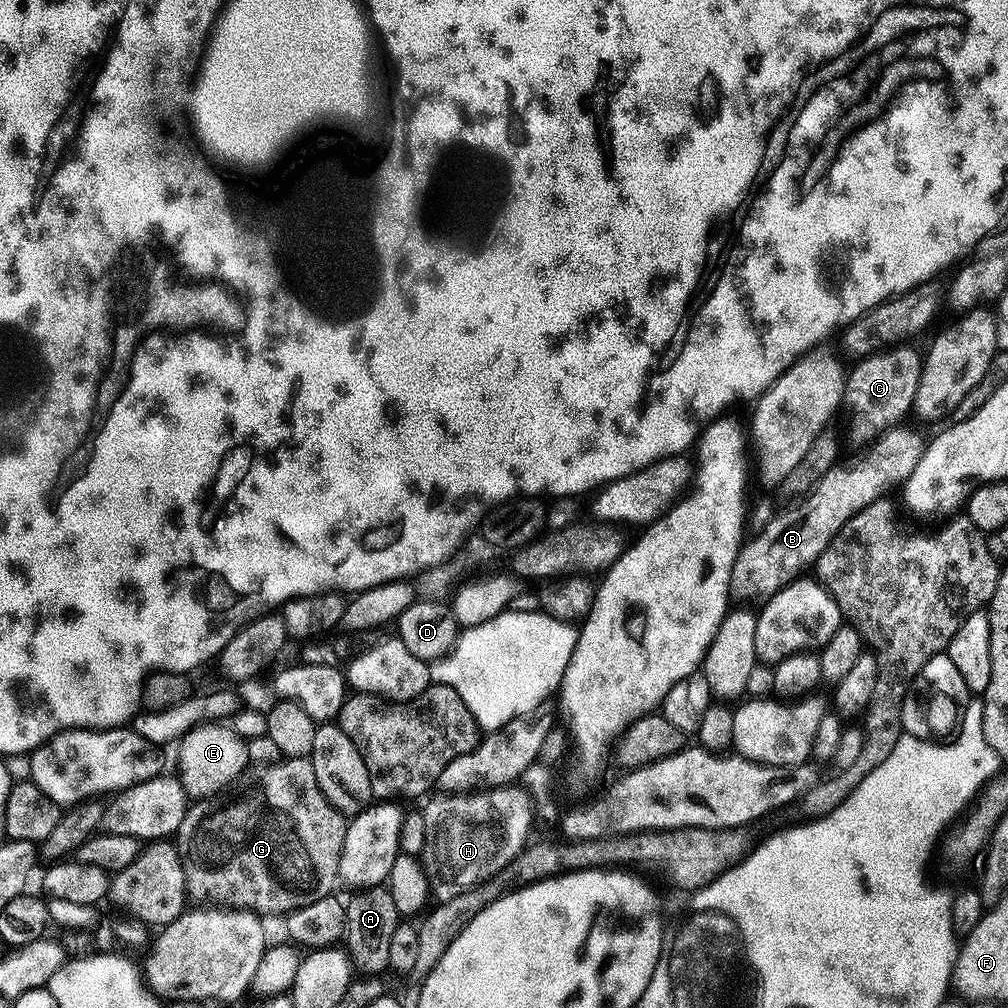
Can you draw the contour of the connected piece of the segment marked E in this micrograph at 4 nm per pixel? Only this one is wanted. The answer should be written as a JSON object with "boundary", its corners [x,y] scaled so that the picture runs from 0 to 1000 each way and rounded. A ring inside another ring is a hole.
{"boundary":[[[216,716],[190,722],[178,735],[178,742],[177,769],[188,793],[190,794],[205,793],[221,785],[230,774],[242,766],[248,756],[244,748],[243,735],[232,728],[229,721]]]}

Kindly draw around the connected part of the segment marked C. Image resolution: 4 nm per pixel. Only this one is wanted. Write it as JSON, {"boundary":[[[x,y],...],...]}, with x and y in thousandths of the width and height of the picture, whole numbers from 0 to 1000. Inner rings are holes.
{"boundary":[[[893,339],[888,343],[881,343],[878,349],[866,347],[860,353],[850,356],[849,362],[844,362],[837,378],[837,401],[845,407],[845,425],[849,428],[849,433],[853,438],[861,438],[870,431],[878,429],[880,425],[888,424],[894,420],[893,417],[900,409],[906,408],[911,383],[915,375],[915,363],[917,355],[914,346],[904,345],[905,341]]]}

